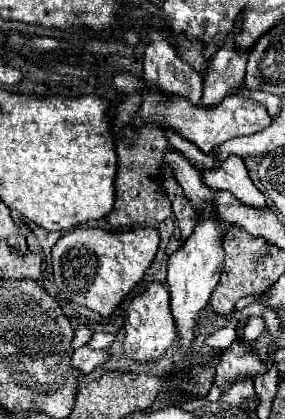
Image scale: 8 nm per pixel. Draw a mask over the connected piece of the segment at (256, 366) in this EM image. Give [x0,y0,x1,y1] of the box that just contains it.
[213,341,267,393]

